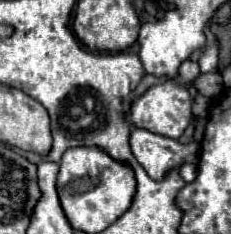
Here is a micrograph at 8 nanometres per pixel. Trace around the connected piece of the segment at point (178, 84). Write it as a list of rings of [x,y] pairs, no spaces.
[[[184,60],[180,64],[180,76],[166,80],[155,86],[150,86],[136,102],[132,102],[130,110],[128,110],[128,122],[132,128],[140,126],[144,130],[152,130],[156,134],[168,136],[168,138],[178,138],[182,136],[182,132],[186,130],[192,120],[191,113],[191,97],[188,94],[188,82],[192,82],[200,72],[198,62],[192,60]]]

